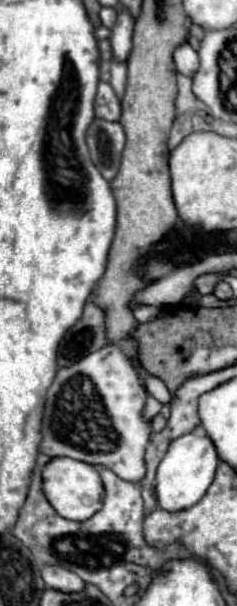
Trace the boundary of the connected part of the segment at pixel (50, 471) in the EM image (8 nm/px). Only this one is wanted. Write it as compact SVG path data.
M53 457L45 467L43 467L43 493L51 507L65 519L71 521L85 521L91 515L95 515L101 509L103 503L103 483L99 473L95 471L93 465L75 461L69 457Z

